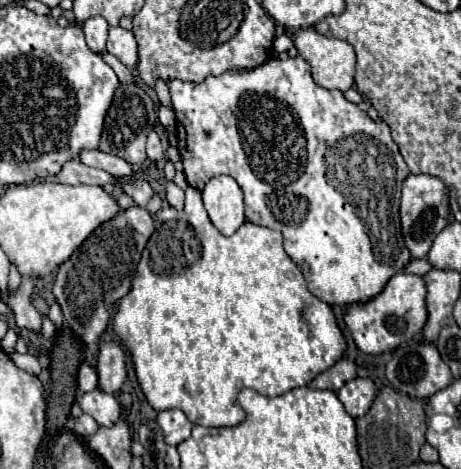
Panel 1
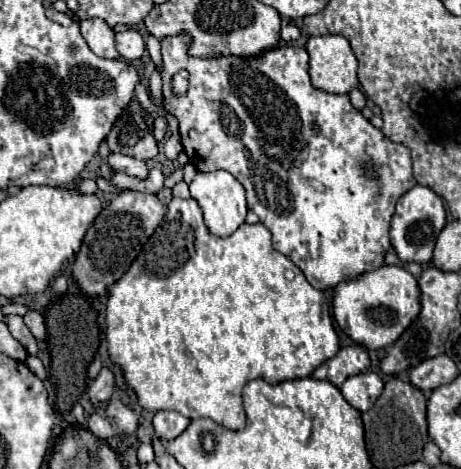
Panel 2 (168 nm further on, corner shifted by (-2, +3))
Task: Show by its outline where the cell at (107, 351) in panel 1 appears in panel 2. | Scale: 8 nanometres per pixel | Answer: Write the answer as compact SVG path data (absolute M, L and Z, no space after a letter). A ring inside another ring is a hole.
M107 366L101 368L99 376L89 386L89 398L93 404L105 404L115 390L115 374Z

